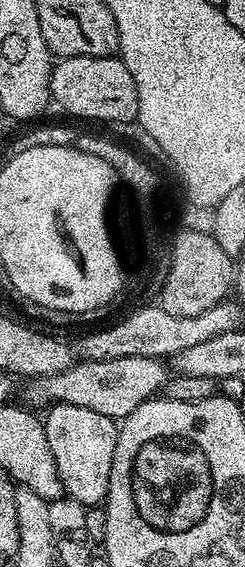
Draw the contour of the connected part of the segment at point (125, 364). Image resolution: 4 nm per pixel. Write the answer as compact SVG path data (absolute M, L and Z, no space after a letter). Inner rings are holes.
M112 358L111 360L82 360L55 376L43 376L37 381L42 400L85 406L104 414L109 420L121 422L131 416L145 400L153 400L166 387L168 368L159 358Z

